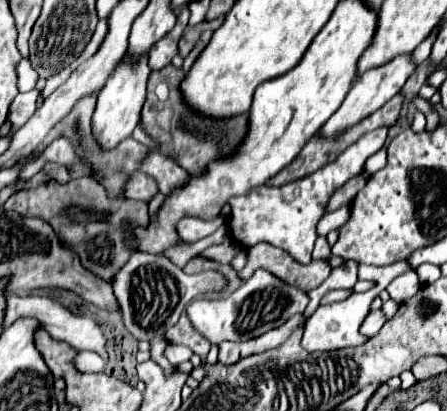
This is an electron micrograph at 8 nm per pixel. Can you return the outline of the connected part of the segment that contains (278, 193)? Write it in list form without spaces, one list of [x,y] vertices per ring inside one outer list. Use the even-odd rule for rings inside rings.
[[[388,128],[372,130],[364,134],[360,140],[356,140],[352,146],[348,146],[332,164],[326,164],[312,176],[306,176],[296,182],[288,182],[280,188],[260,186],[260,188],[252,188],[252,192],[244,196],[232,196],[232,200],[228,200],[232,212],[226,220],[230,236],[244,248],[250,248],[258,242],[268,242],[288,252],[296,262],[310,264],[312,248],[318,238],[316,224],[326,212],[326,204],[330,196],[340,186],[344,186],[350,178],[358,176],[364,170],[364,162],[384,146],[386,136],[388,136]]]

